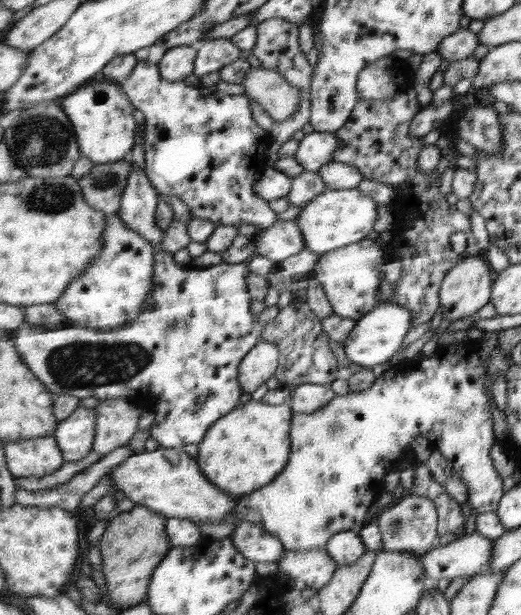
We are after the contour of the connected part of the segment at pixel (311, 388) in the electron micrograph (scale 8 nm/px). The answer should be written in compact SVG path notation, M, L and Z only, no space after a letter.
M309 383L305 385L299 385L298 389L295 389L292 399L289 405L294 413L313 413L318 409L327 406L336 396L331 390L330 384L315 384Z

